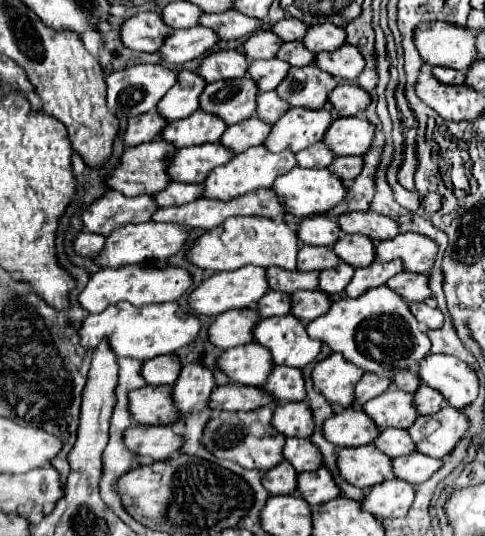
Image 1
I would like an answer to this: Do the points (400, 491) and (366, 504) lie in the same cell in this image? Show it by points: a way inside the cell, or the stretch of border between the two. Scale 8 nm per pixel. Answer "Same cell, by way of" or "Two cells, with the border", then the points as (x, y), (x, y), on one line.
Same cell, by way of (383, 496)

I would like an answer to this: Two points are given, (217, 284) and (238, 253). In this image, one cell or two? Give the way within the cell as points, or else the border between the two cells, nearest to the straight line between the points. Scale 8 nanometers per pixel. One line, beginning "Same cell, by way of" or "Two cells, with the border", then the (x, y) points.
Two cells, with the border (216, 273), (224, 271), (235, 271), (239, 268), (242, 268), (243, 266), (248, 265), (253, 265), (256, 267), (266, 269)

